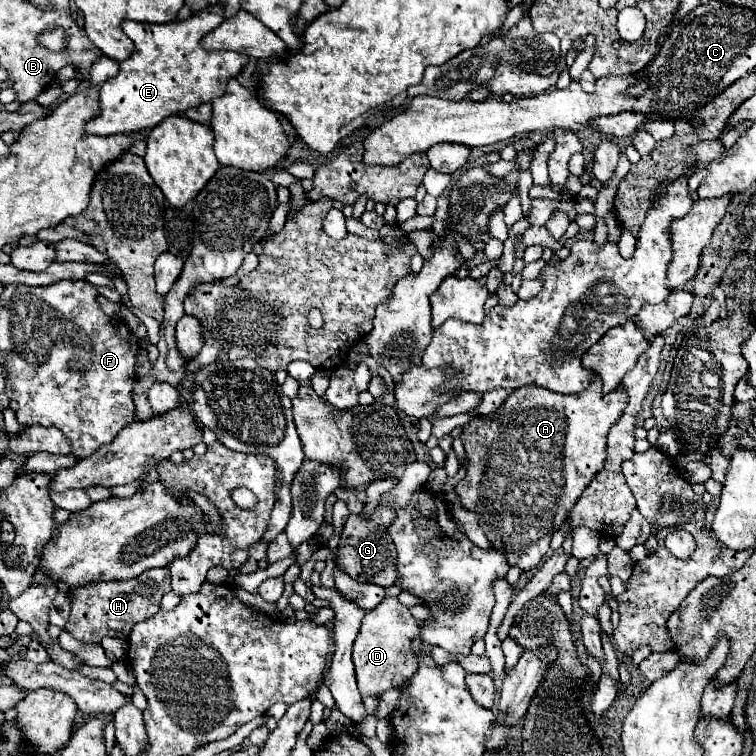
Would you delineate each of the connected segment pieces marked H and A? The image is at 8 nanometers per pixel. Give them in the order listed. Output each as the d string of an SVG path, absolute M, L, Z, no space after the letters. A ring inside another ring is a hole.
M169 567L149 569L139 577L133 577L127 581L103 581L103 583L91 583L85 587L75 587L69 591L71 615L65 625L65 631L71 633L81 643L101 643L103 637L115 637L117 633L129 635L135 623L151 619L159 611L161 597L167 591L171 591ZM137 591L155 591L155 601L139 595Z
M599 379L575 395L559 395L537 385L527 385L511 391L497 411L477 415L463 425L461 441L467 453L467 475L455 485L455 493L459 493L463 507L479 517L491 547L499 549L511 567L531 571L547 555L553 533L563 525L567 513L591 483L591 477L603 469L607 433L619 421L625 405L627 393L619 387L603 395Z

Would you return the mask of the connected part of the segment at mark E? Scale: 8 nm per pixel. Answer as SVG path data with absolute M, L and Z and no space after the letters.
M217 3L213 7L207 7L195 15L191 15L185 21L171 21L163 25L153 23L135 23L135 21L123 21L121 29L125 35L135 43L135 53L119 63L121 71L117 77L105 81L101 85L101 115L87 123L87 133L91 135L113 135L113 133L131 133L131 131L149 131L155 125L159 125L169 115L179 115L191 107L197 107L201 103L211 103L215 97L221 97L225 93L227 81L237 77L249 57L233 51L207 51L201 47L201 39L213 31L221 21L225 19L223 3Z

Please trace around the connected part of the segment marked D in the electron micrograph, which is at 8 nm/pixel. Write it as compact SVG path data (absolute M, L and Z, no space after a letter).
M385 597L373 611L365 613L353 645L355 677L361 697L379 697L391 687L403 685L415 675L417 657L411 653L411 639L419 635L419 623L397 597Z

